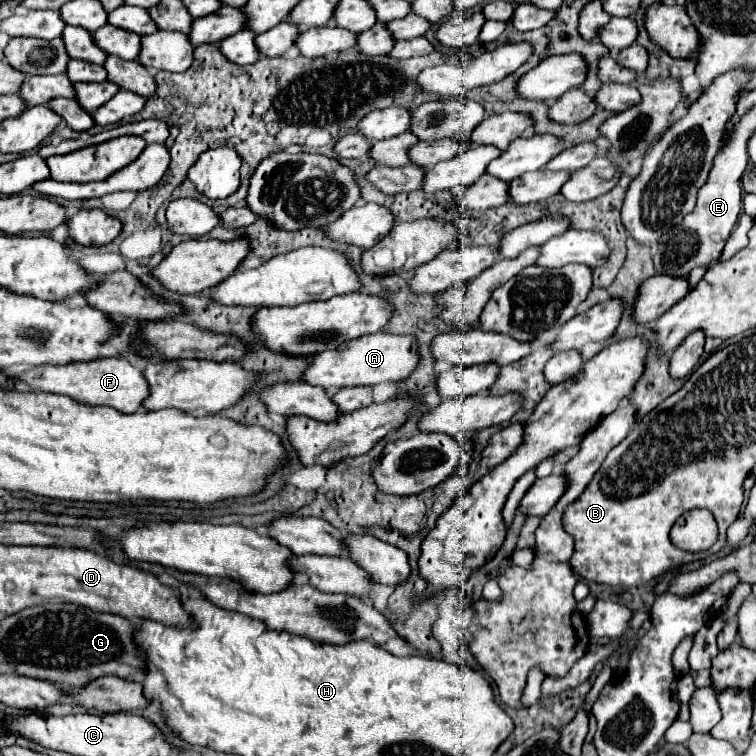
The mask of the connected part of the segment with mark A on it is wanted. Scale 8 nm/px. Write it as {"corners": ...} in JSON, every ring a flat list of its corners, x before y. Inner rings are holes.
{"corners":[[385,331,351,339,349,343,341,343,341,347,333,351,323,351,321,355,313,355,311,363,301,375,301,381,323,389,377,385,383,381,397,383,409,377,409,373,413,373,413,367,417,367,417,345,413,341,415,341,413,335,393,335]]}

